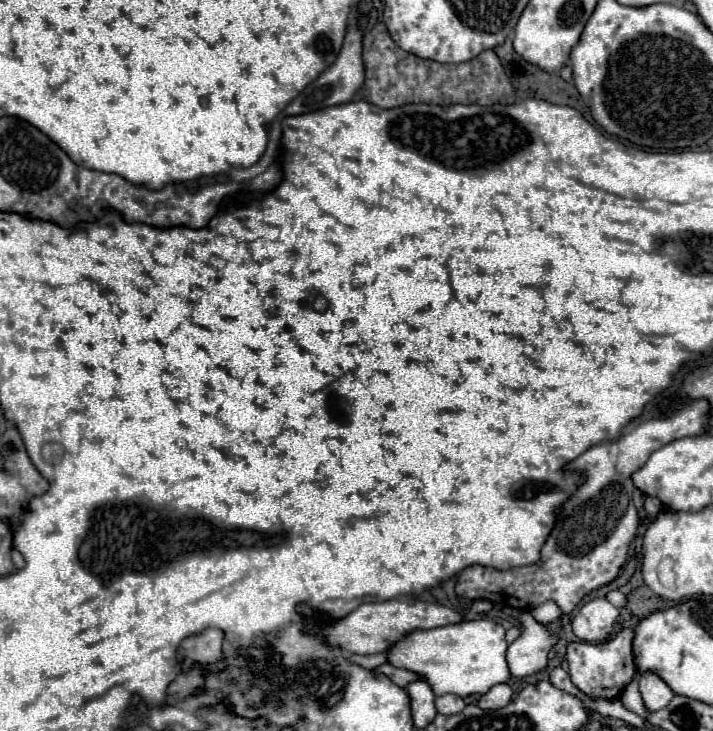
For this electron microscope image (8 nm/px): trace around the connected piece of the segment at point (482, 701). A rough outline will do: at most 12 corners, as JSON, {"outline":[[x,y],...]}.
{"outline":[[506,683],[494,685],[478,699],[480,709],[500,709],[512,699]]}

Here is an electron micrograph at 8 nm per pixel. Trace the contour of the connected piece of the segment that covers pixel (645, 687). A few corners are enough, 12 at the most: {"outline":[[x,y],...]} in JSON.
{"outline":[[642,673],[646,709],[664,709],[674,691],[656,673]]}

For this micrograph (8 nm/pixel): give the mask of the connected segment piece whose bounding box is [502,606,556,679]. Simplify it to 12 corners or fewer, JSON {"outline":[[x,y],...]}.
{"outline":[[528,610],[502,611],[522,626],[508,645],[510,675],[520,679],[548,663],[556,637]]}

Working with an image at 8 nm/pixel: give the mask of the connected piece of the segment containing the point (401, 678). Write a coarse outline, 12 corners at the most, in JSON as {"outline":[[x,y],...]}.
{"outline":[[388,663],[376,667],[374,673],[390,677],[398,687],[416,681],[416,673],[396,669]]}

